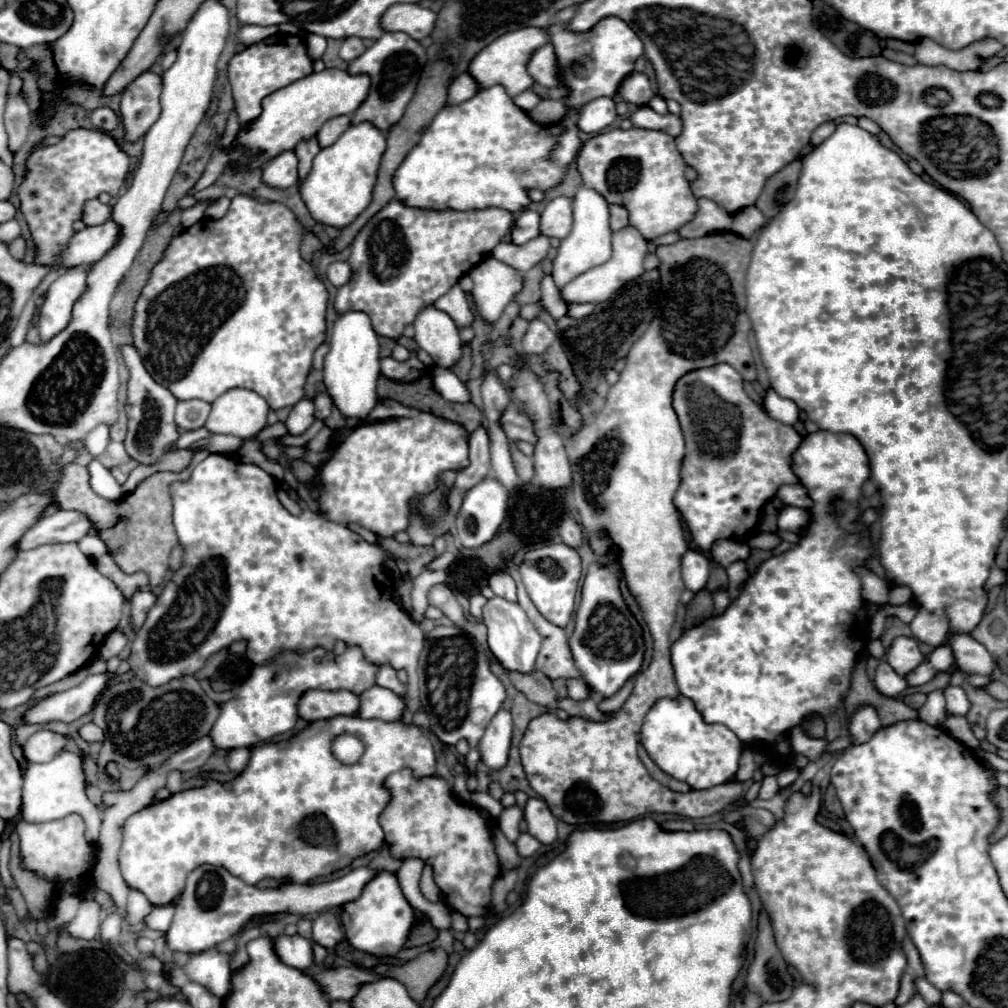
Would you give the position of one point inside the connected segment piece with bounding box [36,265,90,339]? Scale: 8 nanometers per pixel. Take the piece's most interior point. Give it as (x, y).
(55, 311)

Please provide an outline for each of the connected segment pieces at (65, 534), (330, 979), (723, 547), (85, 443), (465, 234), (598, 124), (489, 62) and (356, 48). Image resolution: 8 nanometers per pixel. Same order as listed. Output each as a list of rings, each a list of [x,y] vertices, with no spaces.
[[[52,509],[36,525],[32,525],[18,541],[18,551],[36,549],[46,543],[70,543],[80,541],[88,533],[90,523],[76,511]]]
[[[312,965],[308,967],[306,975],[310,975],[316,983],[320,983],[322,993],[330,1001],[350,1001],[352,995],[356,995],[356,989],[360,983],[374,981],[376,975],[358,969],[358,967],[318,967]]]
[[[718,539],[712,543],[710,553],[716,563],[720,563],[722,567],[728,567],[730,563],[734,563],[738,559],[746,559],[750,555],[750,547],[742,541],[734,541],[734,539]]]
[[[96,427],[96,431],[90,431],[90,433],[82,439],[82,447],[84,447],[90,455],[94,455],[94,457],[102,455],[108,443],[110,443],[108,427]]]
[[[392,199],[388,207],[378,211],[354,237],[354,257],[350,259],[352,277],[338,289],[334,309],[336,313],[362,311],[370,317],[372,327],[378,335],[398,339],[406,325],[414,323],[416,315],[430,307],[440,295],[444,295],[462,275],[476,267],[510,231],[512,213],[504,209],[484,209],[484,211],[420,211],[404,207],[400,201]]]
[[[598,97],[586,103],[578,115],[578,129],[584,133],[600,133],[616,121],[614,101],[608,97]]]
[[[526,27],[520,31],[510,31],[508,35],[502,35],[500,39],[492,41],[488,47],[484,47],[484,51],[480,51],[470,67],[468,73],[472,75],[472,79],[476,79],[478,89],[488,89],[492,85],[502,85],[506,89],[506,93],[510,97],[520,95],[522,91],[532,87],[532,77],[526,73],[526,61],[530,59],[532,51],[536,47],[542,47],[548,41],[548,35],[544,29],[536,29],[536,27]]]
[[[348,37],[348,39],[344,39],[344,43],[342,43],[340,57],[350,63],[350,61],[354,61],[356,57],[360,57],[364,51],[366,51],[366,47],[364,47],[364,43],[362,43],[360,37]]]

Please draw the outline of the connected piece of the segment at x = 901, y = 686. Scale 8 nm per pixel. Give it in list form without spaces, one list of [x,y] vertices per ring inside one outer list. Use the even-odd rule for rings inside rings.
[[[882,661],[878,665],[876,677],[874,677],[874,685],[884,697],[898,697],[908,687],[906,679],[896,675],[896,671],[892,671],[892,667],[886,661]]]

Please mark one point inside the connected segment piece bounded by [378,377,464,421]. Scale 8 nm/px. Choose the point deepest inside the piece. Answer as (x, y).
(421, 395)

